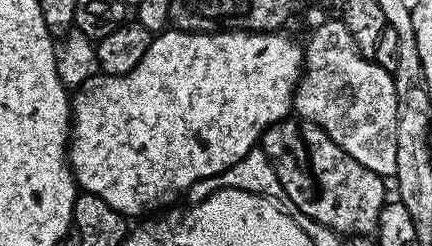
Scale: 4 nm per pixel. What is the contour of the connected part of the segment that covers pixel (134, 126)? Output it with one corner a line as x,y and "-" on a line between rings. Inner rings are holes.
172,27
166,28
165,32
156,34
153,42
147,47
147,55
143,55
143,59
139,59
139,67
135,67
135,71
127,71
127,75
119,75
118,77
106,77
98,75
92,77
87,84
81,86
76,90
71,97
71,136
69,138
69,166
73,168
73,178
77,181
78,186
84,192
94,193
99,195
99,199
103,199
107,203
111,203
111,207
115,207
115,211
126,215
132,213
145,213
141,215
149,215
154,211
164,210
166,207
172,206
176,197
184,198
188,194
189,188
195,184
199,179
207,179
219,175
223,171
227,171
235,163
239,163
239,159
243,159
250,151
260,142
261,134
265,132
269,126
275,124
277,121
286,120
290,116
293,109
293,92
297,89
297,83
301,80
303,72
303,45
299,40
292,41
288,37
288,32
278,31
275,33
184,33
182,29
175,29

